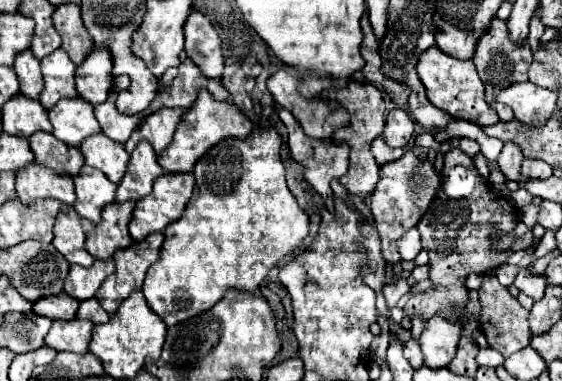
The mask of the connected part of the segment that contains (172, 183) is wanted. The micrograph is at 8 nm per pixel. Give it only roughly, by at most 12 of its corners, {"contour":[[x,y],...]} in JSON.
{"contour":[[163,174],[129,222],[133,242],[183,216],[195,178]]}

